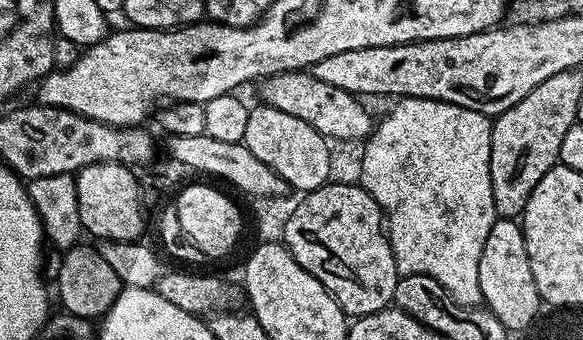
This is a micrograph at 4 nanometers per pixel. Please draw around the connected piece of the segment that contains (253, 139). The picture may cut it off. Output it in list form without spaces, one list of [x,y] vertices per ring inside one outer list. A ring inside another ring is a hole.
[[[265,105],[250,107],[248,129],[244,129],[242,142],[253,155],[260,157],[268,169],[272,169],[283,179],[287,188],[298,190],[298,193],[315,191],[331,178],[332,168],[329,165],[330,143],[308,121],[300,121],[300,117],[292,117],[288,113],[280,113],[280,109],[272,109]]]

